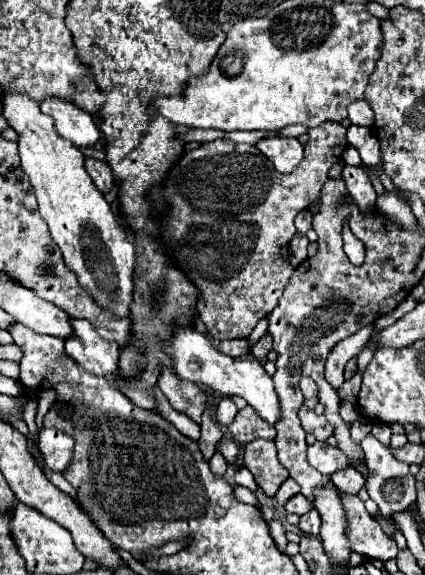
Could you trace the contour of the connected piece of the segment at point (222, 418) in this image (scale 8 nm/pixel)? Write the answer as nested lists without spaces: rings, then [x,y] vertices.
[[[229,397],[221,399],[221,403],[217,405],[217,411],[215,411],[215,421],[217,421],[219,425],[227,427],[227,425],[235,419],[235,415],[237,415],[237,407],[235,407],[235,403],[233,403]]]

